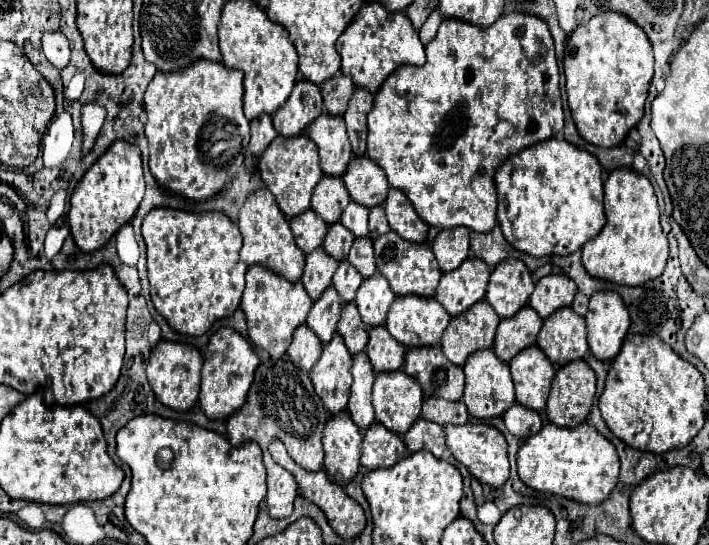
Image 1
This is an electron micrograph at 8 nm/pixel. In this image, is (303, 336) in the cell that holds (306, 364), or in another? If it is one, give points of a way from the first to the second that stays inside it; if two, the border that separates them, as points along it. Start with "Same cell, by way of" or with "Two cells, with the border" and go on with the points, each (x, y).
Same cell, by way of (307, 358), (305, 351)

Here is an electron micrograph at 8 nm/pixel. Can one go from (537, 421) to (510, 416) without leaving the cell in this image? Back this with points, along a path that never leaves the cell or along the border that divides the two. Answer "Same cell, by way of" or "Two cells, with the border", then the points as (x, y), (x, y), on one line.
Same cell, by way of (511, 415)

